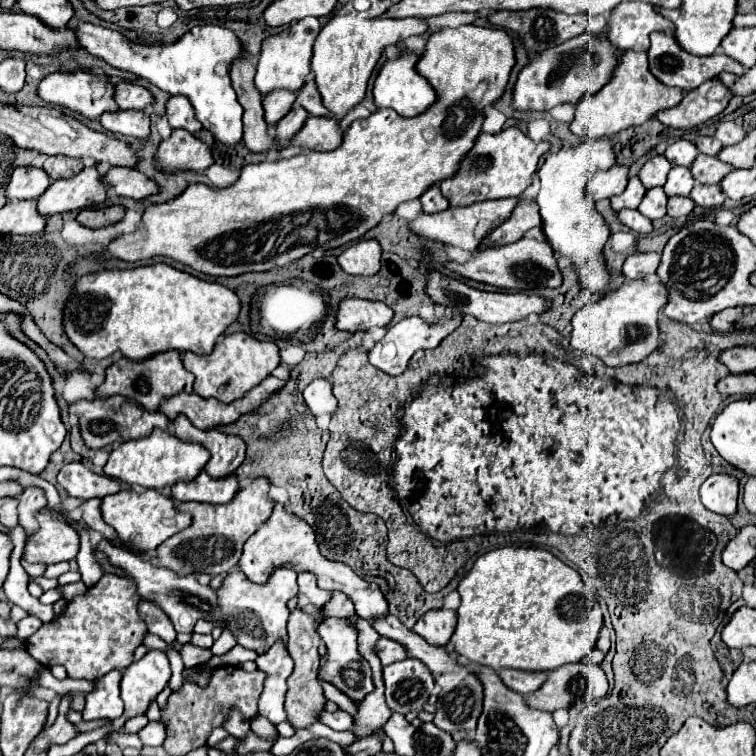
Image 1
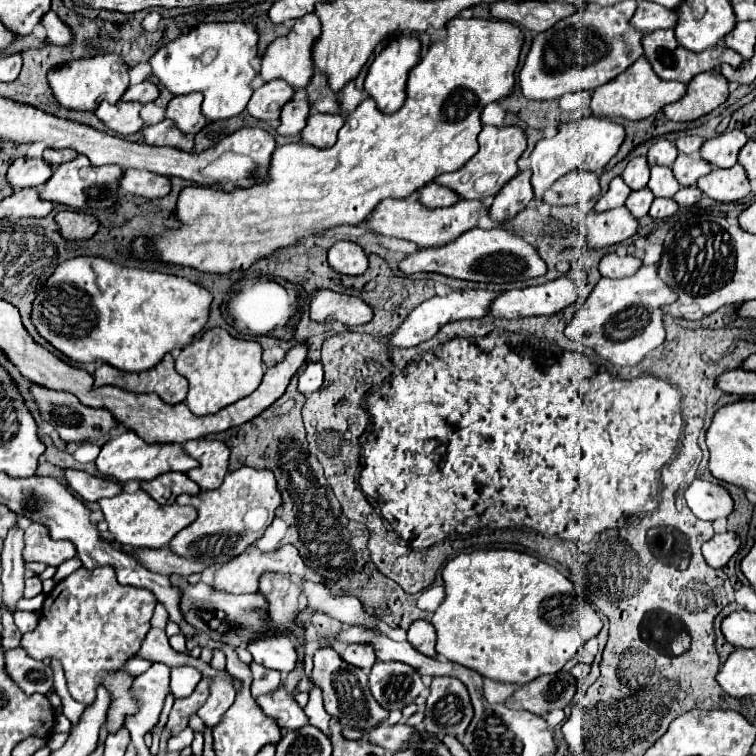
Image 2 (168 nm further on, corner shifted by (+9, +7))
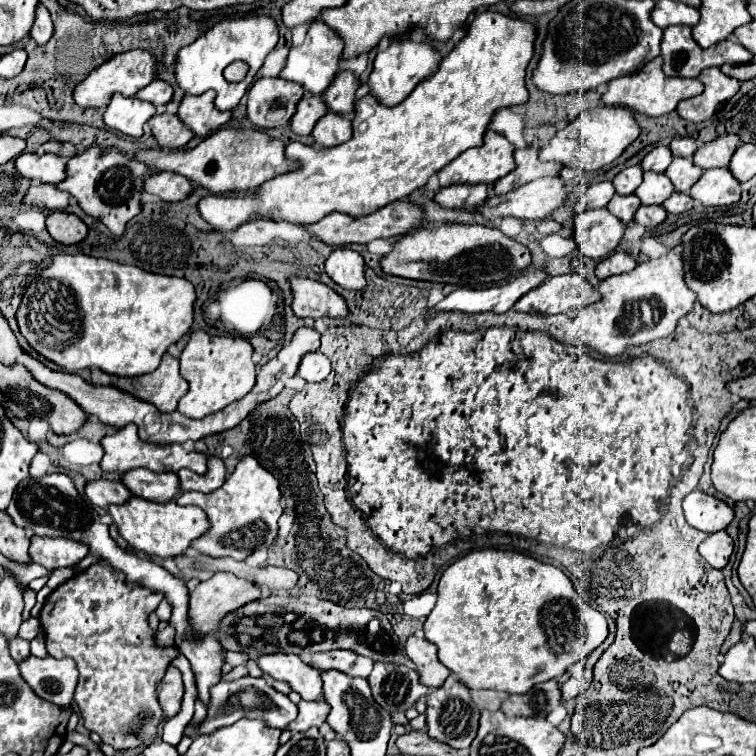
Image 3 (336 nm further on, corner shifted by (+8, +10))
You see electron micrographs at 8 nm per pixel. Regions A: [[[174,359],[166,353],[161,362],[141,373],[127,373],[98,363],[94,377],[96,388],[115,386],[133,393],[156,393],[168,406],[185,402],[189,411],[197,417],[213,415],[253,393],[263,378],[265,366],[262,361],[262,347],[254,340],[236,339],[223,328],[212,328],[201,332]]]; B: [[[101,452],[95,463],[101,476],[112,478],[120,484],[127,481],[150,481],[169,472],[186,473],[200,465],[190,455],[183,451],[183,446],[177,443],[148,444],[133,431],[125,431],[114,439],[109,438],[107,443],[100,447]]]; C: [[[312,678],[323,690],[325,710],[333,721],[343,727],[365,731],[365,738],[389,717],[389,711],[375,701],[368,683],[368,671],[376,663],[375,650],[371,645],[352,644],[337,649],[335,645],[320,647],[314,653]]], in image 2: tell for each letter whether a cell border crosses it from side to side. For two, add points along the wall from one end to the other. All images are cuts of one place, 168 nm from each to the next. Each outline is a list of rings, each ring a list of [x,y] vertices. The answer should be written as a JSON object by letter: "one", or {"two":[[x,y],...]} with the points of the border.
{"A":{"two":[[175,359],[175,369],[187,379],[188,383],[184,401]]},"B":"one","C":{"two":[[337,649],[337,653],[347,663],[359,666],[367,671]]}}

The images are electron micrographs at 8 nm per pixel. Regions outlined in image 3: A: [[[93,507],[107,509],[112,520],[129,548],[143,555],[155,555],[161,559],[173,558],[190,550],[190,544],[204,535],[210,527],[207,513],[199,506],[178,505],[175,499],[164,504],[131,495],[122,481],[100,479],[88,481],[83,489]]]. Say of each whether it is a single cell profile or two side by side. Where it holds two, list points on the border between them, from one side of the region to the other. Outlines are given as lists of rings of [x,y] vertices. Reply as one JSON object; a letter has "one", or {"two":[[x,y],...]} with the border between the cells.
{"A":{"two":[[131,495],[123,503],[111,503],[106,508]]}}

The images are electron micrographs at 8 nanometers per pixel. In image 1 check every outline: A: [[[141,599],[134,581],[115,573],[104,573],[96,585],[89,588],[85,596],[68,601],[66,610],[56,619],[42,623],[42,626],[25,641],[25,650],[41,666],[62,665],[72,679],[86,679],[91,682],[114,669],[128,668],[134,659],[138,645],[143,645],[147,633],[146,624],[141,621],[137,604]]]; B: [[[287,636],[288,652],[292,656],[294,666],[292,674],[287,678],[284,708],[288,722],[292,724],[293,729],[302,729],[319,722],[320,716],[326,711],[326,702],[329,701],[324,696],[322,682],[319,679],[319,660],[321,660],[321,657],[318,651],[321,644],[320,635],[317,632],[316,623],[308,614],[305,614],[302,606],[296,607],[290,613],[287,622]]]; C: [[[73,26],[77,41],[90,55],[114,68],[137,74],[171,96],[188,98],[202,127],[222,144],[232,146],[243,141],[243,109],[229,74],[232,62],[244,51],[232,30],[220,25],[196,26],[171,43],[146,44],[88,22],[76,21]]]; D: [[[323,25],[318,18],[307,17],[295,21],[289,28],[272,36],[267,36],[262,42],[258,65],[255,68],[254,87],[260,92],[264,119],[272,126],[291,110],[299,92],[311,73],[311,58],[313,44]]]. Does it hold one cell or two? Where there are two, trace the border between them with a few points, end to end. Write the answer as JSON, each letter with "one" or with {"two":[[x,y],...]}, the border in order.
{"A":"one","B":"one","C":"one","D":{"two":[[296,93],[288,89],[279,88],[269,91],[263,97]]}}

